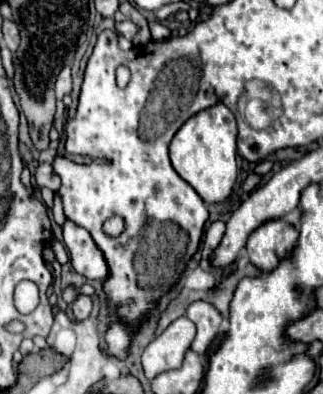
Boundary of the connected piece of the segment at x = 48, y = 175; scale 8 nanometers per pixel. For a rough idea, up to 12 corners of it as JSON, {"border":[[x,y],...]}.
{"border":[[49,163],[37,167],[35,181],[39,187],[57,191],[61,179]]}

